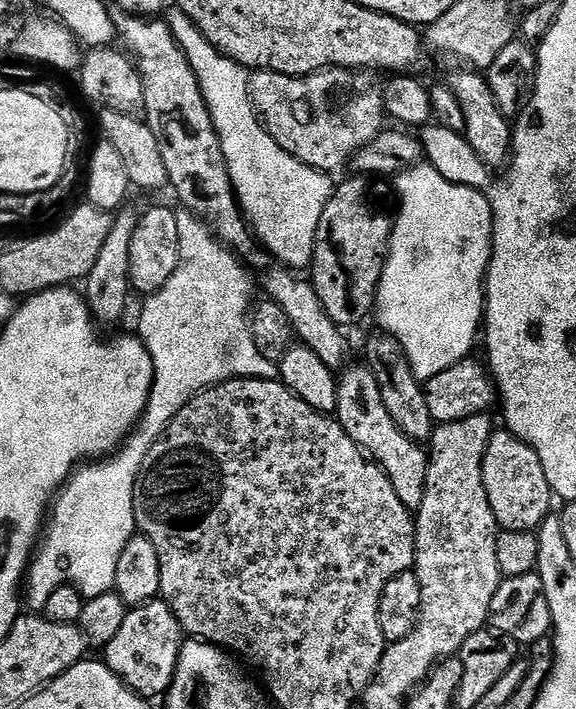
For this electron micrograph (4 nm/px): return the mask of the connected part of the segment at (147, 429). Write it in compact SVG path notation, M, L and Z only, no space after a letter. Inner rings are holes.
M185 207L176 211L178 223L179 258L174 273L162 290L151 293L140 312L138 335L143 340L154 366L154 382L148 405L140 422L121 443L118 451L103 462L88 462L77 467L68 477L68 483L60 489L51 509L50 523L43 533L38 551L26 573L26 604L32 610L42 610L46 598L64 584L70 584L86 598L101 596L115 589L114 574L118 574L118 558L126 550L126 542L137 535L134 518L134 486L146 454L168 429L170 422L199 392L205 392L225 380L251 378L274 380L278 376L277 361L262 358L252 337L247 320L252 308L252 280L240 267L241 261L230 250L220 250L219 241L211 234L203 221Z

